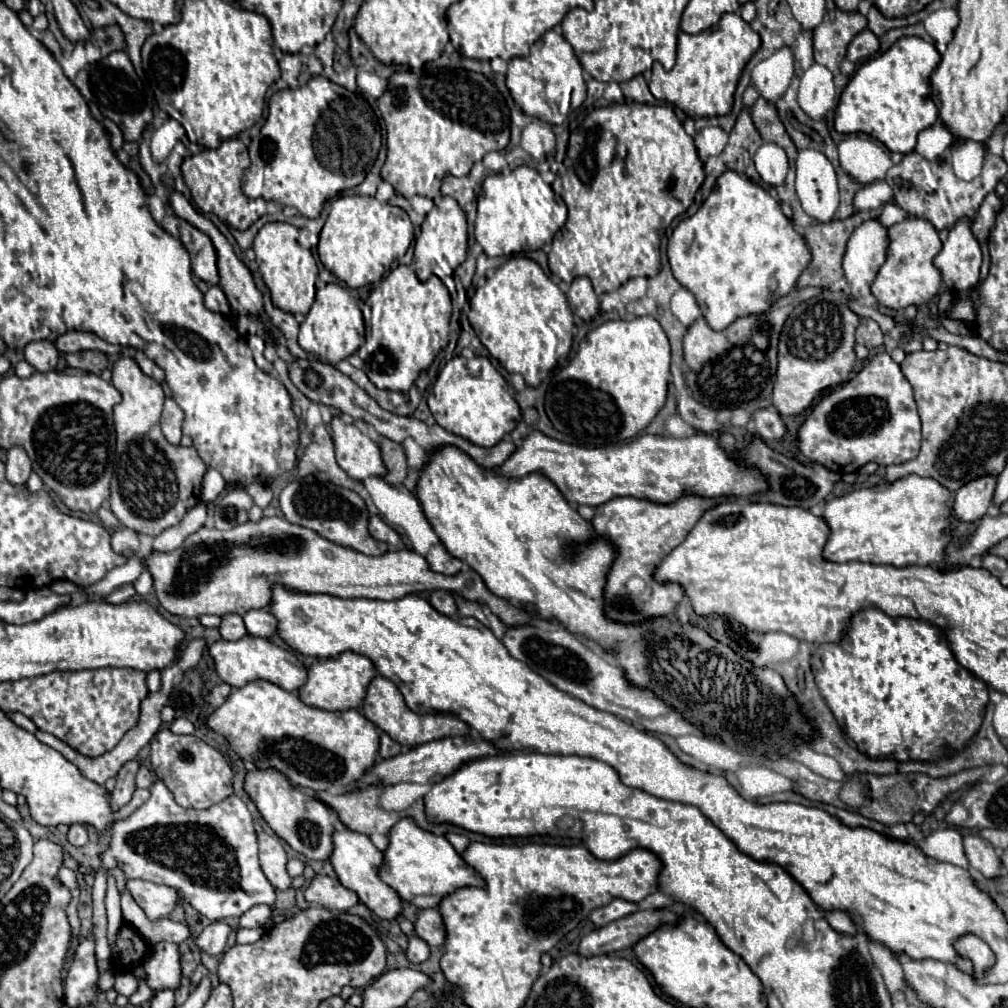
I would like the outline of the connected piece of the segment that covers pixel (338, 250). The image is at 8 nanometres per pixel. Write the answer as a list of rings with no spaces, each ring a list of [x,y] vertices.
[[[342,195],[330,205],[330,215],[320,233],[318,257],[348,287],[364,287],[380,281],[390,271],[390,263],[406,253],[412,237],[414,225],[404,209],[380,203],[376,197]]]

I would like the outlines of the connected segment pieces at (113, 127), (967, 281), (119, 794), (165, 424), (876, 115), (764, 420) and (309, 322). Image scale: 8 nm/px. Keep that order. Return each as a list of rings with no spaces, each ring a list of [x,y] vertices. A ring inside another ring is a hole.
[[[106,119],[106,121],[104,121],[104,127],[106,127],[106,129],[108,129],[108,133],[110,133],[112,149],[114,149],[114,151],[120,151],[120,149],[122,149],[122,143],[124,143],[124,137],[122,137],[120,127],[118,127],[116,123],[112,123],[110,119]]]
[[[960,219],[950,229],[942,251],[934,257],[934,265],[940,269],[942,281],[954,293],[966,293],[978,283],[982,249],[970,231],[970,219]]]
[[[134,759],[134,761],[128,761],[122,769],[120,769],[120,773],[118,773],[118,777],[116,777],[116,789],[112,791],[112,809],[114,811],[118,811],[120,807],[124,807],[130,799],[132,799],[132,793],[134,793],[134,777],[136,777],[136,771],[138,771],[138,767],[140,767],[140,763]]]
[[[168,397],[166,403],[164,403],[164,411],[162,411],[162,433],[164,433],[164,437],[172,445],[180,445],[180,439],[182,439],[182,421],[184,421],[184,413]]]
[[[902,37],[888,51],[864,63],[840,95],[834,111],[838,133],[866,133],[884,143],[892,153],[912,153],[920,131],[932,127],[938,109],[930,97],[930,75],[940,63],[936,47],[920,37]]]
[[[760,409],[754,413],[754,425],[756,425],[756,433],[764,439],[764,441],[780,441],[786,435],[786,425],[780,419],[780,415],[772,409]]]
[[[328,283],[316,289],[316,301],[300,325],[298,343],[304,351],[318,355],[324,363],[336,365],[364,345],[364,319],[356,299],[340,285]]]

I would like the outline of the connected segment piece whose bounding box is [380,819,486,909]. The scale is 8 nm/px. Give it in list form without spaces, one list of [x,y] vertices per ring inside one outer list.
[[[412,819],[398,821],[390,831],[390,847],[384,853],[384,865],[380,867],[380,879],[390,885],[402,899],[414,903],[420,909],[438,907],[440,901],[464,887],[486,887],[484,879],[474,867],[468,867],[460,853],[448,843],[446,837],[422,831]]]

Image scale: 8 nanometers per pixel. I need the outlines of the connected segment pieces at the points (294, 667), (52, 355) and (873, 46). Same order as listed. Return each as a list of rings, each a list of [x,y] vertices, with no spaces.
[[[246,635],[240,641],[218,641],[210,647],[210,655],[214,657],[216,673],[220,679],[232,687],[244,687],[250,681],[266,679],[286,691],[298,691],[308,679],[308,669],[298,661],[294,653],[260,637]]]
[[[32,341],[24,349],[26,361],[36,369],[36,371],[52,371],[58,363],[58,351],[52,341]]]
[[[864,29],[860,35],[856,35],[856,39],[852,39],[848,47],[848,61],[856,63],[860,59],[868,59],[876,55],[878,49],[880,49],[880,39],[870,29]]]

